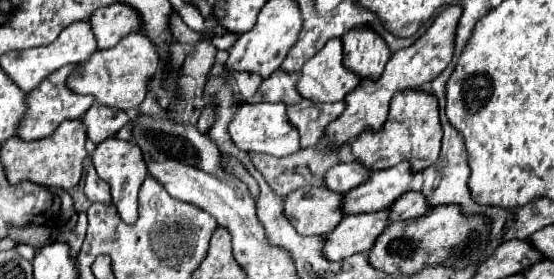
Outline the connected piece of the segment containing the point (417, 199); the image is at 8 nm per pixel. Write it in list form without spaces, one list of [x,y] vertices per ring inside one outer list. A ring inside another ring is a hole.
[[[402,193],[402,197],[398,197],[398,201],[394,201],[394,205],[390,205],[390,221],[408,221],[408,219],[416,219],[422,217],[428,211],[426,199],[422,193]]]

